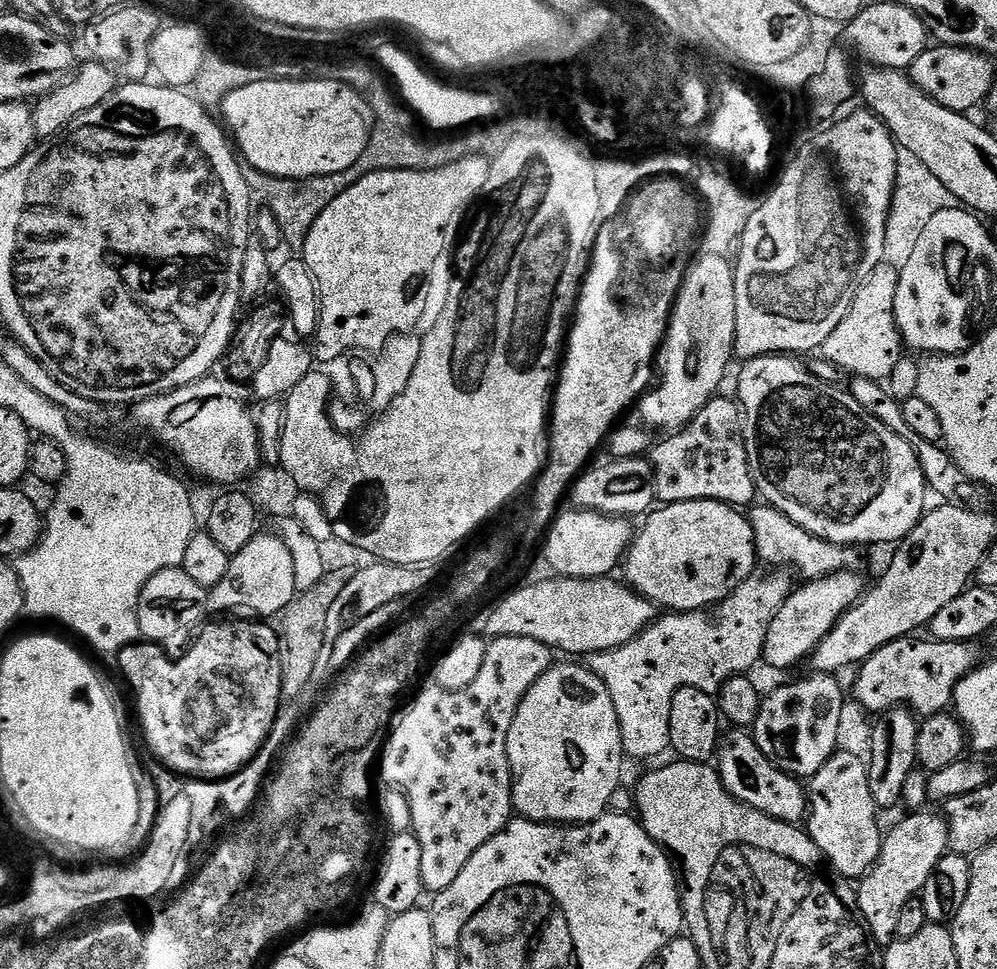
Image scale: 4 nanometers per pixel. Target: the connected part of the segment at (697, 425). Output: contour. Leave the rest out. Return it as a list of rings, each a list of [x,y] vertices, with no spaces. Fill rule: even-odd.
[[[715,396],[699,411],[691,423],[671,433],[661,443],[655,443],[648,460],[652,465],[656,500],[665,504],[680,504],[683,501],[716,500],[732,507],[749,507],[756,498],[755,484],[749,472],[743,434],[743,421],[739,405],[733,399]]]

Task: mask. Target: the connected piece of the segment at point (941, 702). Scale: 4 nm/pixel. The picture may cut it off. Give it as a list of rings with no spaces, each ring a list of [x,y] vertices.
[[[905,638],[895,640],[882,646],[870,658],[859,665],[856,676],[856,700],[871,714],[889,712],[891,708],[907,706],[916,713],[917,717],[927,718],[945,711],[952,704],[952,696],[956,692],[958,682],[966,678],[981,663],[980,644],[966,640],[951,640],[942,642],[933,638]]]

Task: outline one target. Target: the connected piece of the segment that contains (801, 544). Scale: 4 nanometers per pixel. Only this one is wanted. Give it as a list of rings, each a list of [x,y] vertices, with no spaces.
[[[763,506],[753,507],[750,512],[752,529],[754,530],[754,542],[756,554],[765,565],[776,570],[791,570],[801,581],[821,580],[823,576],[832,576],[835,572],[846,572],[859,569],[860,556],[855,547],[826,542],[798,526],[786,514],[782,514],[777,508]]]

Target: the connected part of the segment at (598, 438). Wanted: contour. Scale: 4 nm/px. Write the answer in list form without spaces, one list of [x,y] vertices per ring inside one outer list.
[[[676,178],[649,180],[652,181],[642,185],[609,220],[607,217],[601,223],[596,246],[592,249],[590,267],[578,293],[578,307],[566,340],[566,355],[558,372],[554,403],[550,408],[546,463],[534,481],[534,503],[539,509],[537,522],[540,526],[551,525],[561,507],[560,499],[569,495],[577,476],[589,467],[588,459],[599,448],[601,451],[608,433],[617,427],[621,419],[619,416],[649,391],[654,380],[654,361],[668,330],[672,306],[680,295],[684,274],[694,260],[692,247],[696,244],[696,231],[700,228],[701,201],[697,193],[689,185],[688,189],[686,185],[679,184]]]

